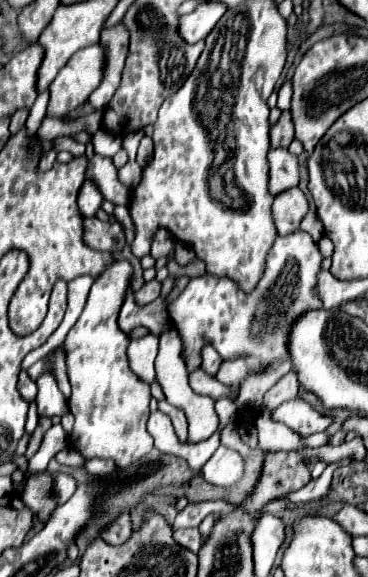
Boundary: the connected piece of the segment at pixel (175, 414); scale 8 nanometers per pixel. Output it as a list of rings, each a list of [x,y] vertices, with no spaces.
[[[165,400],[159,402],[159,410],[165,412],[173,420],[173,426],[175,426],[175,432],[177,432],[179,440],[185,442],[185,438],[187,438],[187,418],[185,418],[185,412],[175,408],[175,406],[171,406],[171,404],[167,404]]]

